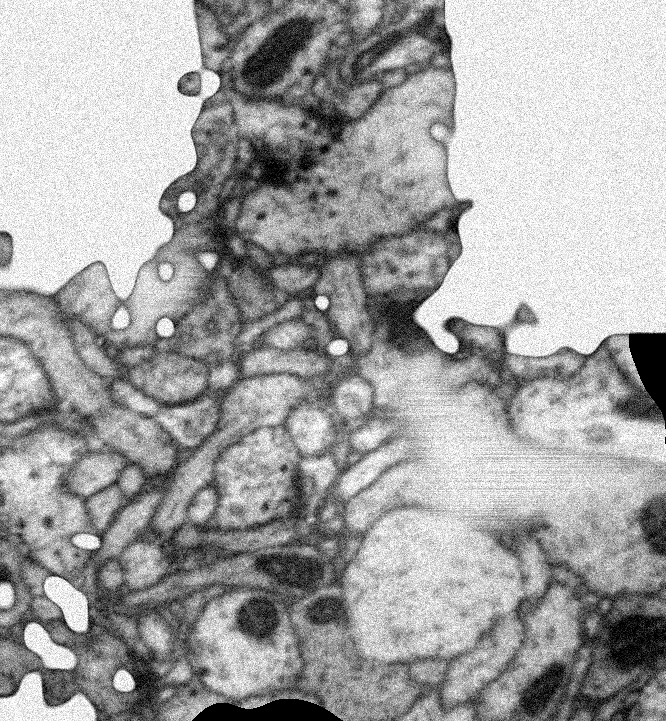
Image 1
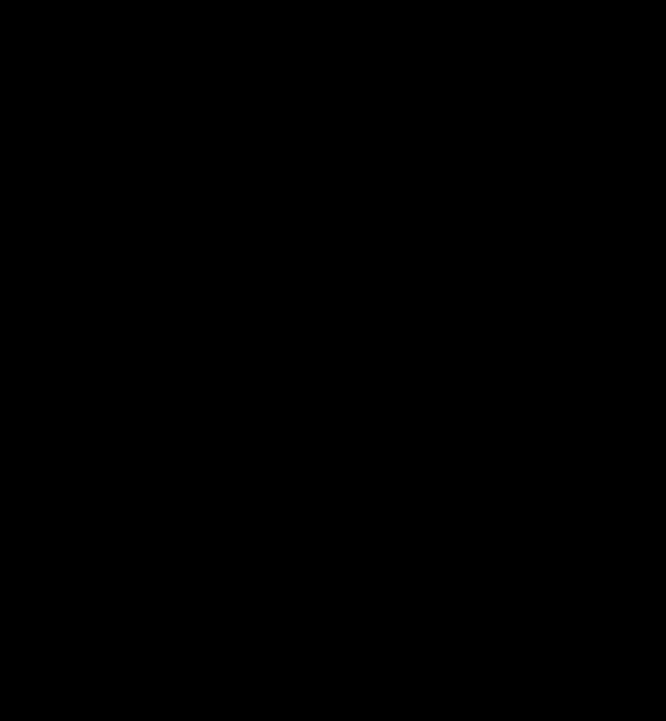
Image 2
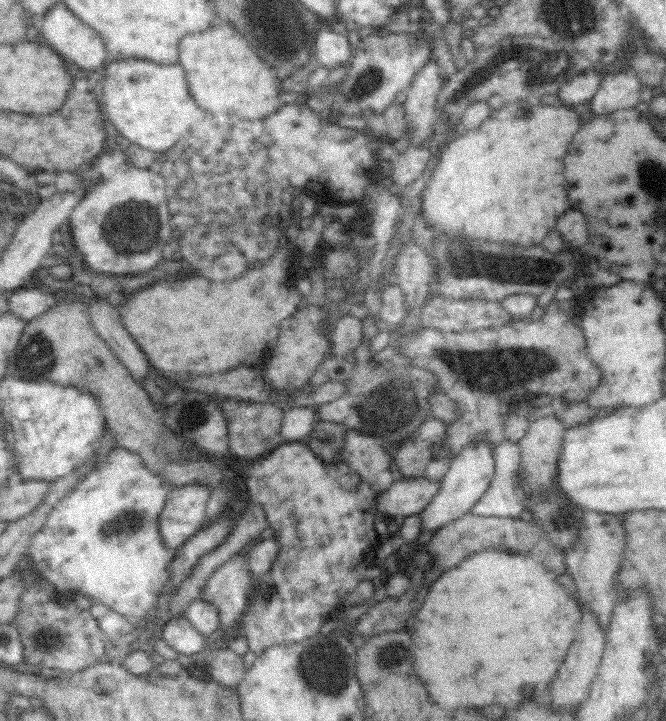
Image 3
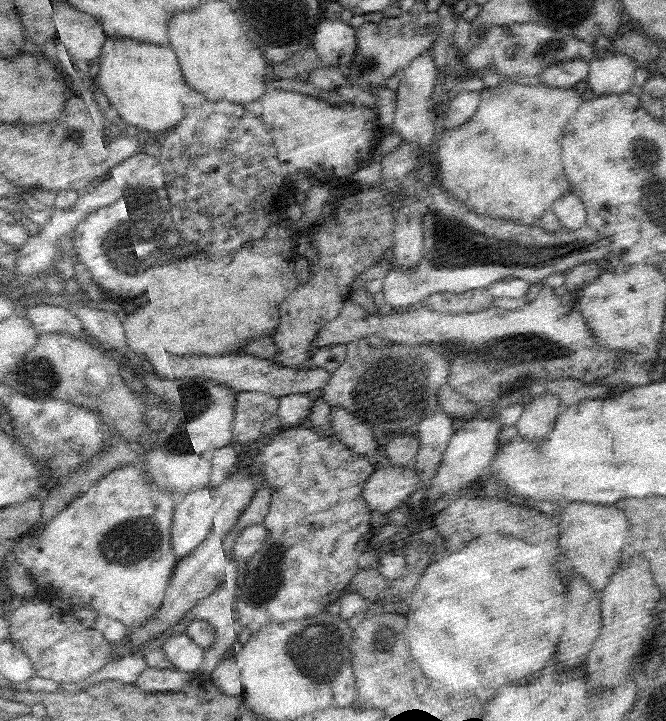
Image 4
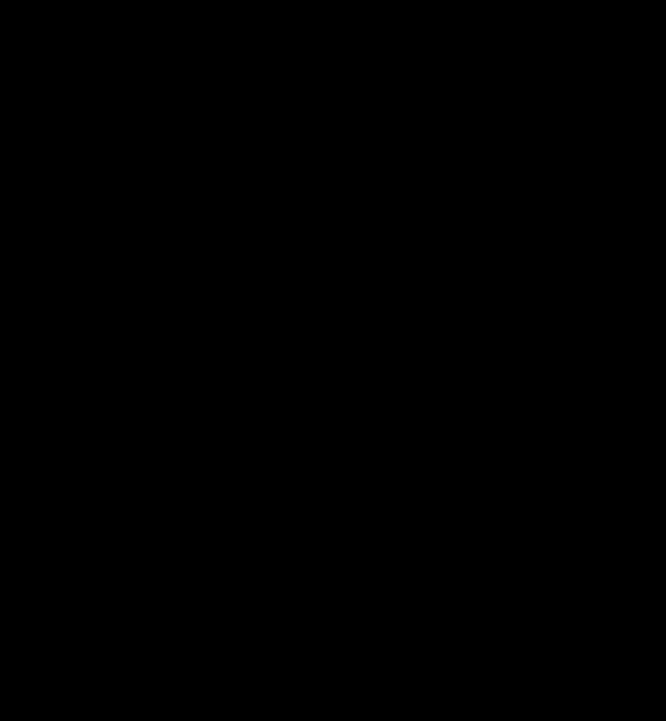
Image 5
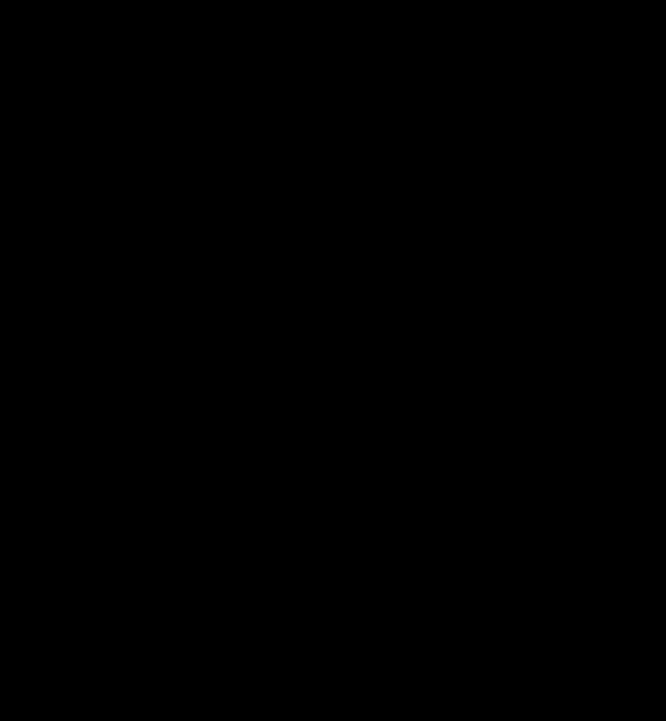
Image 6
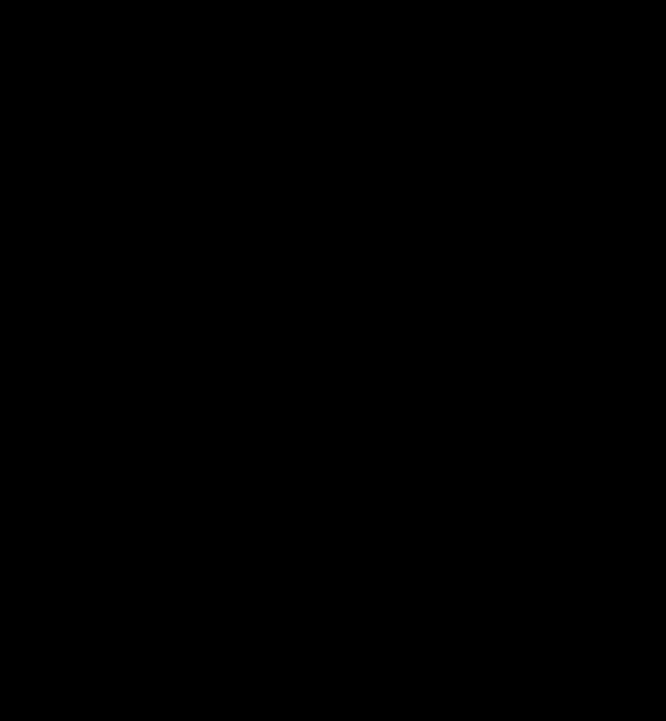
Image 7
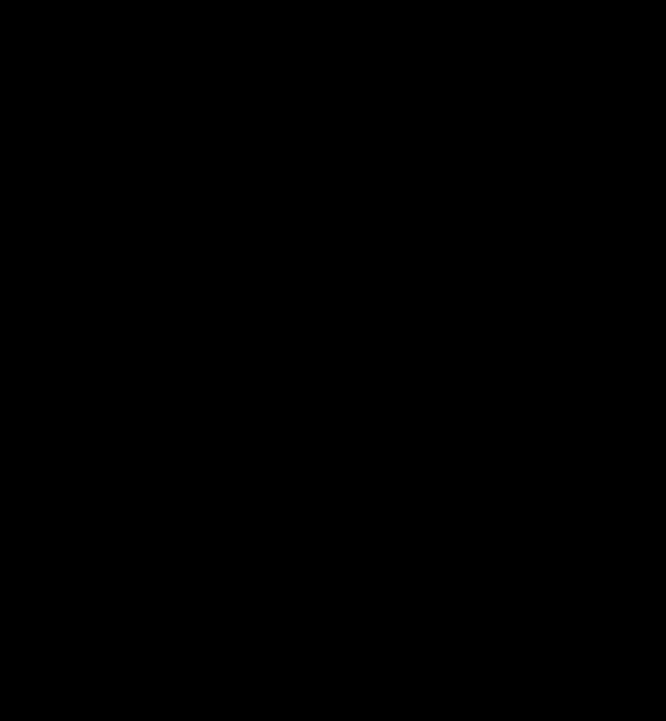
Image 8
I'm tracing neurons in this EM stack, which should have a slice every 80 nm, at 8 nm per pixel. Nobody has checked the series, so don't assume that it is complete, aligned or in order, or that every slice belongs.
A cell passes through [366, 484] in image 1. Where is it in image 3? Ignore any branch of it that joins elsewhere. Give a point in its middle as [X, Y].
[470, 474]

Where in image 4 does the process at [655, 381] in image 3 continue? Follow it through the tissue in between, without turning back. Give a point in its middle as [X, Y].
[625, 307]

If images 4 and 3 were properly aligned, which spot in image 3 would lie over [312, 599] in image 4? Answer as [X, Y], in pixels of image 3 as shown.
[316, 614]

